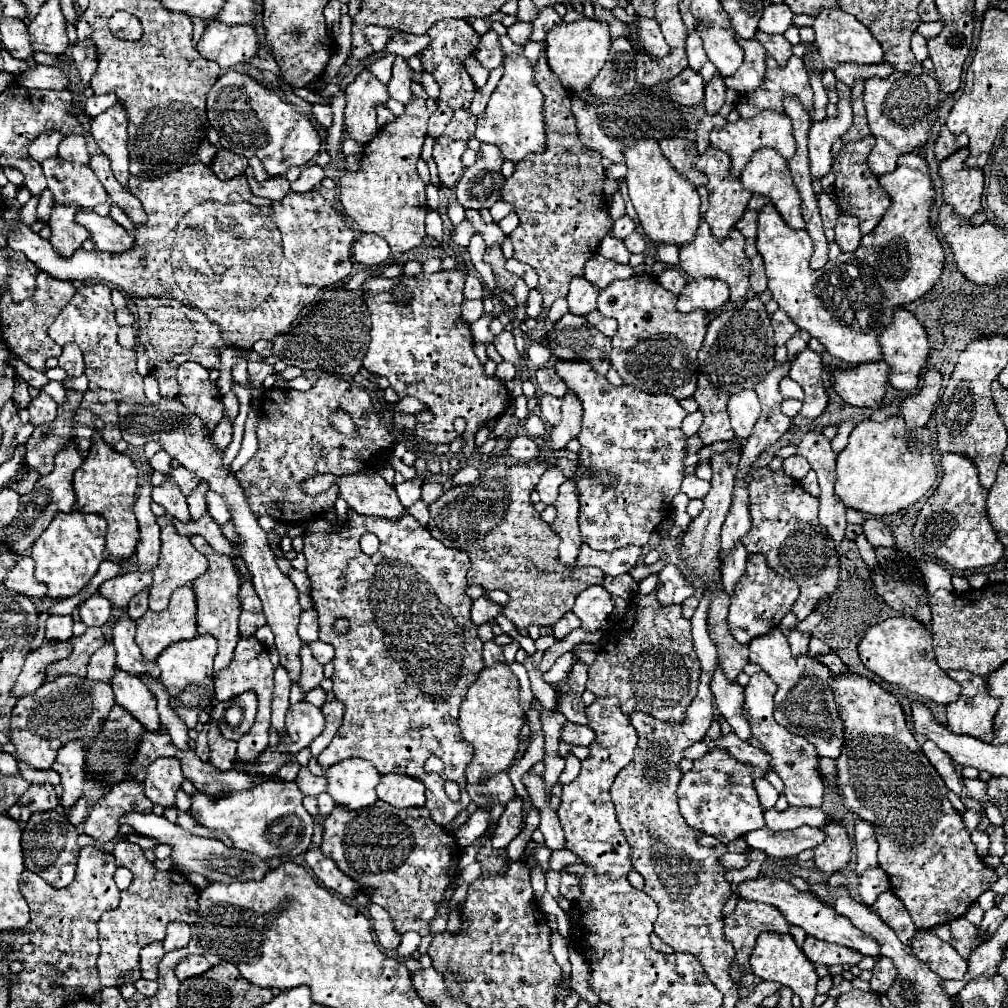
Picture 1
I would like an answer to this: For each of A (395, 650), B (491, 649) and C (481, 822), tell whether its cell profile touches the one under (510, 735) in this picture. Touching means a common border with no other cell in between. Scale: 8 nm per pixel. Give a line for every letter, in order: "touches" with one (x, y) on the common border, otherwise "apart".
A: touches (462, 732)
B: touches (495, 663)
C: apart

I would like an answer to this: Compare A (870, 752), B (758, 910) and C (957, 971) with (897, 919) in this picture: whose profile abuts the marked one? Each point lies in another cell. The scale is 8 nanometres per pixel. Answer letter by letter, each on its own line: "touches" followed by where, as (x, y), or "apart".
A: touches (904, 907)
B: apart
C: touches (913, 936)

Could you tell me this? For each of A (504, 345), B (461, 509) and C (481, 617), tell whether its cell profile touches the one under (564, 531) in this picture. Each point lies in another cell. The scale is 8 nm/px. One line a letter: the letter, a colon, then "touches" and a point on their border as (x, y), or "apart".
A: apart
B: touches (557, 551)
C: apart

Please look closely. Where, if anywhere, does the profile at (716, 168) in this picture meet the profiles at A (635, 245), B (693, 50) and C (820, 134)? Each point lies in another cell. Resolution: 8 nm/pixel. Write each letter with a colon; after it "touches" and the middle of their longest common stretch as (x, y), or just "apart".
A: apart
B: apart
C: apart

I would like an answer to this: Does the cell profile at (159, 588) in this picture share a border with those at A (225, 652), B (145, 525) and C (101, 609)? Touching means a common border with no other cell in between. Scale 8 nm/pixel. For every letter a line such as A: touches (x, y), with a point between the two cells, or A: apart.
A: touches (202, 555)
B: touches (160, 543)
C: apart

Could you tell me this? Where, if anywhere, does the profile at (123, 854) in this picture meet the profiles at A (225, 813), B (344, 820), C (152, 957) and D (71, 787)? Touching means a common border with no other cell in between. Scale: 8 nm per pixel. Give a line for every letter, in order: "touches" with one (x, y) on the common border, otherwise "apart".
A: apart
B: apart
C: touches (139, 955)
D: apart

